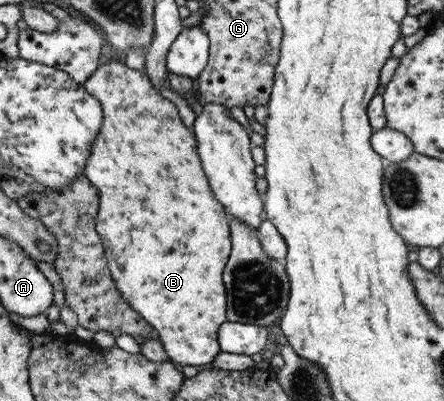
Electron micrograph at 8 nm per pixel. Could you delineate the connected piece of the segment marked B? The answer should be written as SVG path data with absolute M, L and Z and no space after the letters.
M122 60L110 61L104 66L98 66L94 73L88 77L88 80L82 84L88 95L98 100L102 118L102 126L100 132L94 140L94 144L90 147L90 156L86 160L82 175L90 180L100 192L100 204L98 204L98 214L95 216L95 231L100 237L104 256L107 260L107 267L114 281L120 296L128 303L134 312L137 312L154 330L158 342L164 350L169 361L176 365L184 366L201 366L203 368L212 362L212 359L220 352L217 342L218 327L226 321L225 313L225 288L221 279L224 265L226 264L231 249L229 235L229 221L226 220L223 208L216 202L216 198L212 196L206 175L202 170L200 159L196 149L196 142L192 135L191 129L186 128L180 118L178 112L172 104L162 98L156 88L152 87L152 83L148 81L148 77L144 72L138 72L126 68L122 64Z

